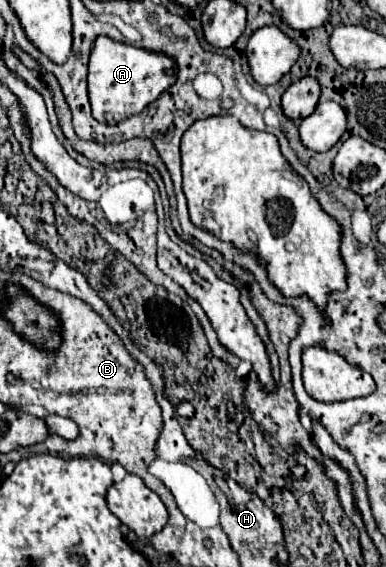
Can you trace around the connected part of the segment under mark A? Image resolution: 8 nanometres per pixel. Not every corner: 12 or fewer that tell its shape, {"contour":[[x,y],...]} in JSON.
{"contour":[[101,35],[87,89],[91,113],[115,125],[177,79],[171,57]]}

